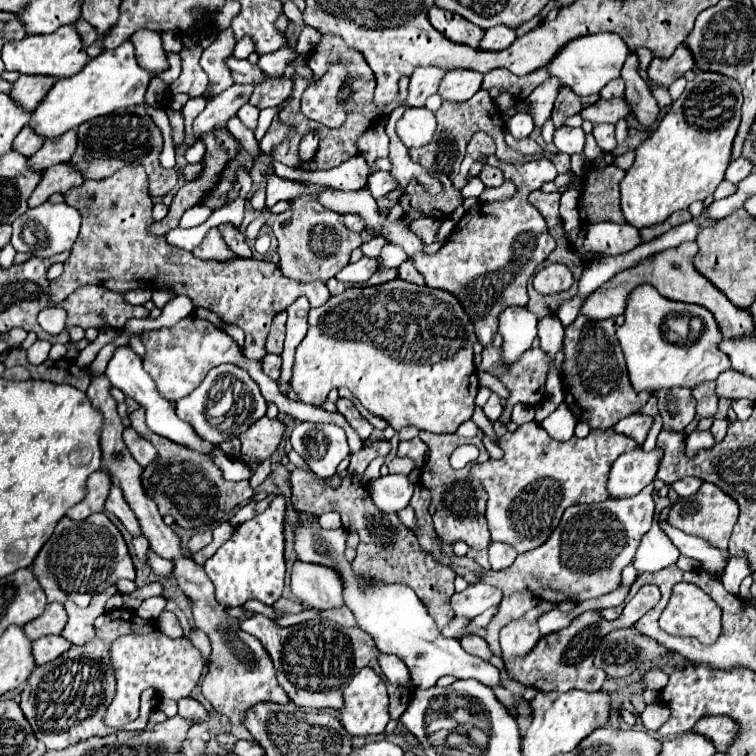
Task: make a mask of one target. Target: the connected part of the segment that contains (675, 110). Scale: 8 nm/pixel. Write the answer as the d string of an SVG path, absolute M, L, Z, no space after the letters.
M696 72L694 82L686 84L686 90L676 100L676 104L672 102L670 110L664 114L658 128L636 148L634 164L620 182L620 206L628 224L636 228L660 224L672 212L688 208L694 200L704 200L716 190L716 186L724 180L724 172L732 158L732 140L736 138L740 126L742 100L742 88L736 80L720 76L716 72Z

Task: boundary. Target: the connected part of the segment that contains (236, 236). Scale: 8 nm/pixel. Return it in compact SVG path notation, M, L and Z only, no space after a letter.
M220 224L218 230L220 230L224 242L228 244L228 248L230 248L238 258L250 258L250 256L252 256L250 248L248 248L248 244L246 244L246 238L244 238L244 234L242 234L238 228L234 228L232 224Z

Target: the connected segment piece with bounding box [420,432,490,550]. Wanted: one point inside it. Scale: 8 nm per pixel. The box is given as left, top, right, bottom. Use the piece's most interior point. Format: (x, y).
(460, 502)

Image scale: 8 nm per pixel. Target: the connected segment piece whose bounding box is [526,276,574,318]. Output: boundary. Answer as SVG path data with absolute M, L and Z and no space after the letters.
M531 276L528 283L528 310L534 312L538 318L544 318L548 314L556 314L556 308L560 308L560 300L568 300L570 296L574 296L574 286L564 290L564 292L558 292L558 294L550 294L550 296L542 296L538 294L534 289L532 282L535 276Z

